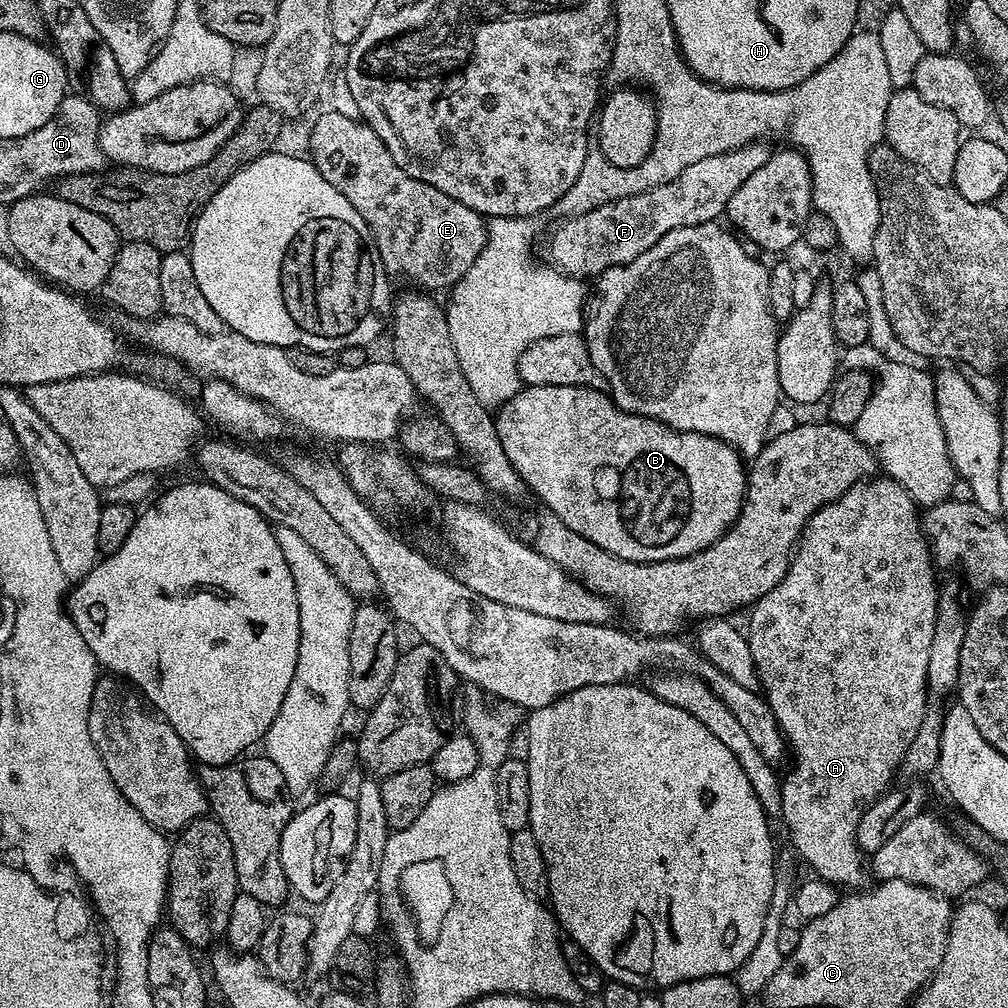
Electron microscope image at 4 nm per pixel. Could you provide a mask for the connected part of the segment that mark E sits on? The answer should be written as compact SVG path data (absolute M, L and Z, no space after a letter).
M336 111L320 114L310 136L309 150L312 165L318 174L322 174L322 178L326 178L326 182L330 182L330 186L341 192L346 202L350 202L350 206L362 214L362 222L366 222L374 238L384 268L393 277L405 276L416 283L413 285L424 290L448 290L460 281L466 270L470 270L474 258L482 254L488 241L485 217L470 210L470 206L462 206L462 202L442 194L442 190L434 190L434 186L406 174L406 170L394 162L382 138L378 138L376 131L363 119L348 118Z

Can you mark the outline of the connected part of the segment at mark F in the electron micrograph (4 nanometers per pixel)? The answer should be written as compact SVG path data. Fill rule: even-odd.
M764 142L743 144L737 148L731 148L729 152L719 152L713 156L701 158L698 162L690 162L678 178L666 182L662 186L654 186L645 192L623 196L617 200L606 202L597 208L591 208L588 212L577 212L564 218L564 221L548 236L548 256L555 267L568 276L577 278L599 277L600 273L612 268L615 264L629 264L638 254L650 250L658 238L670 234L670 230L678 230L682 226L698 226L719 221L725 215L730 198L734 198L734 190L759 170L766 166L766 162L772 156L773 149L767 148Z

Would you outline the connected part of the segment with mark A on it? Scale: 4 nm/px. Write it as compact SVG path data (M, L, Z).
M880 474L850 486L846 494L822 506L809 518L792 553L786 578L782 578L782 582L778 582L778 586L774 586L770 594L766 594L750 608L752 617L748 620L748 628L746 627L750 654L754 654L754 666L760 675L762 695L768 701L770 710L774 710L774 718L778 718L781 733L790 749L790 761L792 760L792 769L783 773L780 785L782 806L779 819L784 820L797 854L816 871L813 873L826 883L844 890L859 889L863 885L860 883L864 880L864 872L866 876L866 856L856 845L856 827L861 811L893 783L892 775L895 772L897 774L904 764L907 748L922 725L925 708L929 707L927 666L930 663L930 644L934 639L940 598L935 571L937 569L934 567L932 550L928 546L927 536L924 535L921 509L898 481Z

